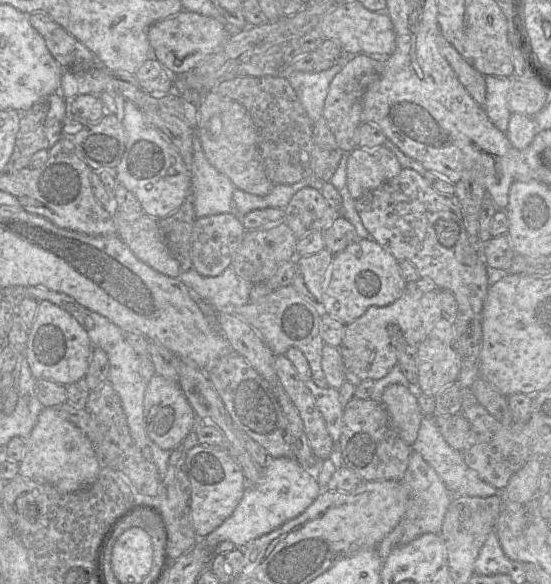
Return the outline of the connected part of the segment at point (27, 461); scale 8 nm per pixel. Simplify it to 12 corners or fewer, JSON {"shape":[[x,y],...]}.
{"shape":[[52,407],[24,440],[18,474],[75,492],[96,482],[86,435]]}

